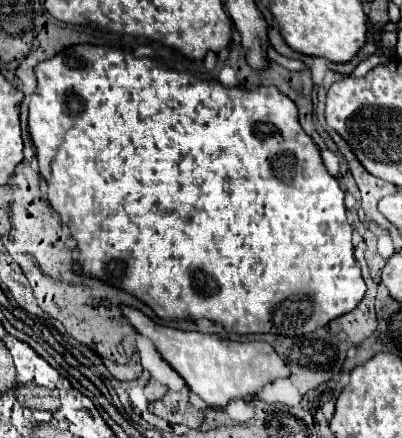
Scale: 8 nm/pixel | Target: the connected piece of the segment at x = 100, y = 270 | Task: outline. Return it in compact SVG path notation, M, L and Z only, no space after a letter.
M76 45L70 47L62 53L58 53L52 59L42 61L40 65L36 65L36 77L38 77L38 87L30 99L30 115L28 115L28 127L30 127L30 137L32 143L36 145L36 159L38 159L38 169L40 175L44 177L46 185L48 185L48 201L52 205L52 209L60 215L60 219L68 225L72 237L76 239L76 247L80 251L76 263L74 263L74 271L76 273L84 273L86 277L96 277L102 279L106 283L110 283L112 287L118 287L130 295L134 295L138 301L146 303L156 317L160 319L210 319L214 323L220 323L228 333L238 333L238 335L248 335L248 333L274 333L274 335L288 335L288 337L296 337L296 335L304 335L304 333L312 333L324 325L328 325L332 319L350 313L364 297L366 293L366 283L360 275L360 267L356 267L356 259L352 255L354 245L352 245L352 225L348 223L346 217L346 209L344 209L344 191L340 189L338 181L326 171L320 151L314 145L314 141L304 133L304 129L298 123L298 109L296 105L286 97L280 95L280 91L276 87L258 87L258 89L240 89L240 87L224 87L217 81L197 79L189 72L174 71L168 69L152 59L138 59L130 53L124 53L120 49L110 49L110 47L96 47L96 45Z

